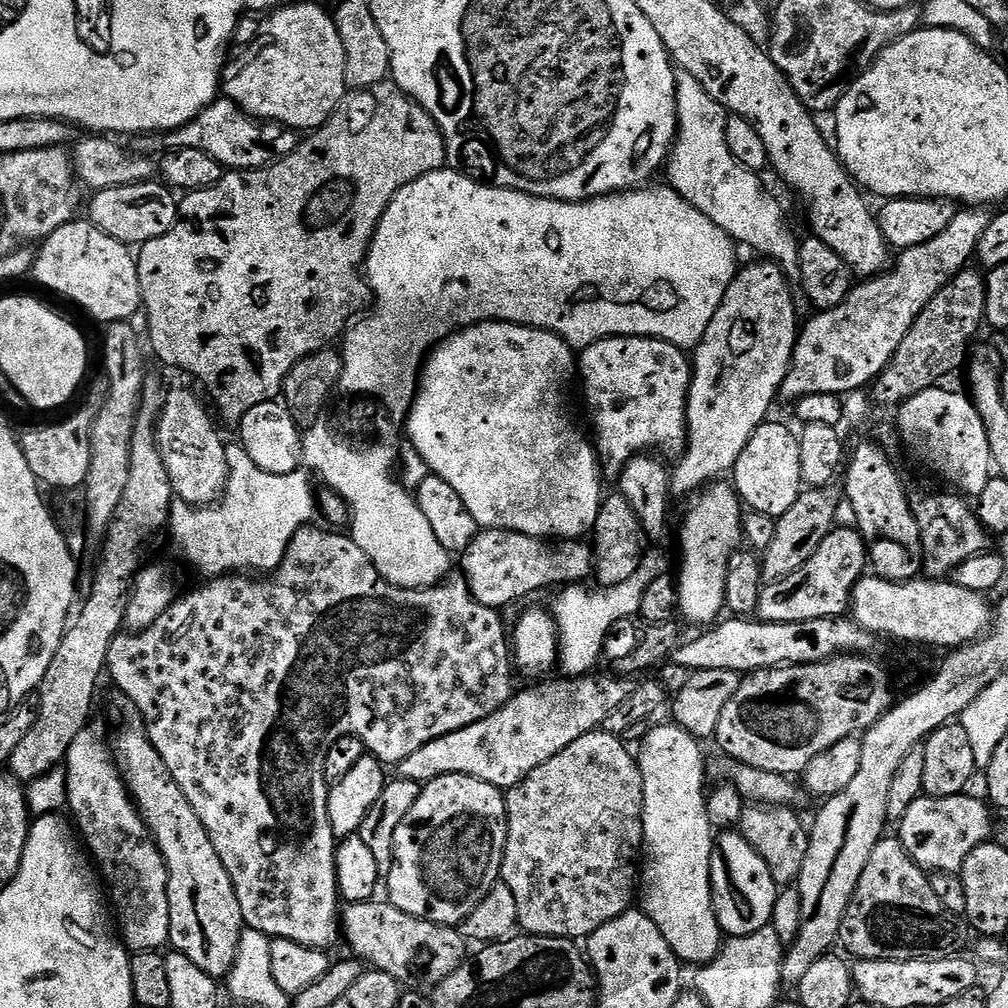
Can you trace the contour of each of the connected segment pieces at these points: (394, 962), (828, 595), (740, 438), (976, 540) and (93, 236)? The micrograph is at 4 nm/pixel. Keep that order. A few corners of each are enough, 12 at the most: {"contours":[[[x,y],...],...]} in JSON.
{"contours":[[[373,898],[343,905],[353,957],[404,986],[469,959],[459,927]],[[837,526],[794,574],[761,587],[765,624],[843,617],[868,547]],[[776,263],[743,265],[694,350],[691,497],[769,419],[798,335]],[[963,495],[911,497],[923,575],[989,551]],[[87,219],[54,230],[37,282],[101,325],[141,311],[133,249]]]}

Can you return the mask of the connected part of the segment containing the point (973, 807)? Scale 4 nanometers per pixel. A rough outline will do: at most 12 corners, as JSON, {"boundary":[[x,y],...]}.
{"boundary":[[923,795],[898,821],[900,844],[929,873],[959,873],[989,843],[993,809]]}

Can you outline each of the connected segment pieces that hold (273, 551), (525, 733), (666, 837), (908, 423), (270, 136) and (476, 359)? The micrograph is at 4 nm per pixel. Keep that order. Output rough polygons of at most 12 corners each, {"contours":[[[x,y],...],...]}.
{"contours":[[[229,450],[211,506],[173,503],[170,533],[204,578],[268,574],[316,514],[305,469]],[[627,675],[545,679],[398,765],[507,790],[597,731]],[[644,740],[639,907],[685,965],[711,963],[704,752]],[[963,391],[899,405],[895,431],[957,493],[994,476],[986,426]],[[217,98],[175,132],[131,141],[149,158],[202,150],[249,172],[296,149],[297,129]],[[486,320],[425,359],[411,447],[477,529],[579,540],[577,353]]]}

